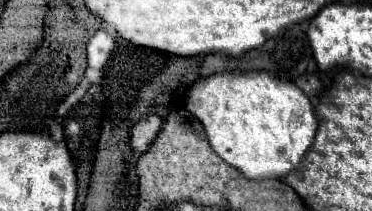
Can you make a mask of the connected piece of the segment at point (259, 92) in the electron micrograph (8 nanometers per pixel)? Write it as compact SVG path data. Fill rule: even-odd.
M219 73L195 81L187 93L185 107L203 123L213 151L251 181L283 181L291 171L297 171L319 129L309 97L295 83L281 81L269 73Z

